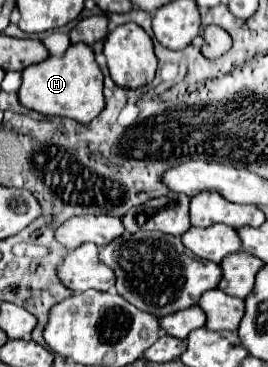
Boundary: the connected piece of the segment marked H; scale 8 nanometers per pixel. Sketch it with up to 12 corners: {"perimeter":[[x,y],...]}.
{"perimeter":[[89,45],[23,69],[19,103],[89,123],[105,107]]}

